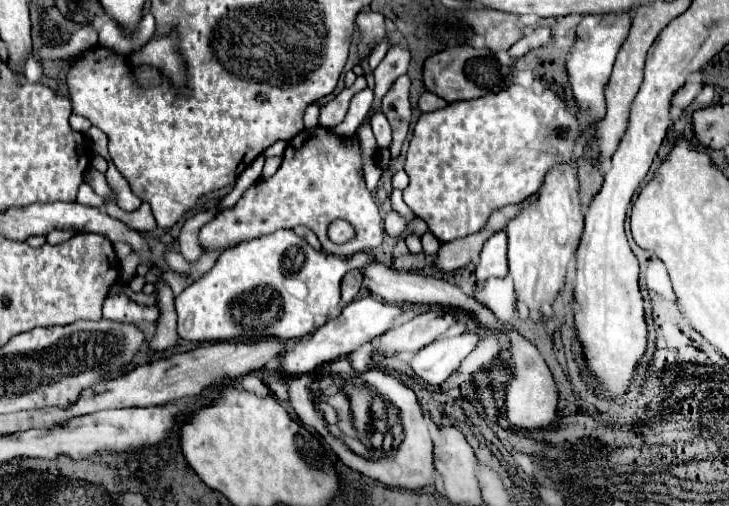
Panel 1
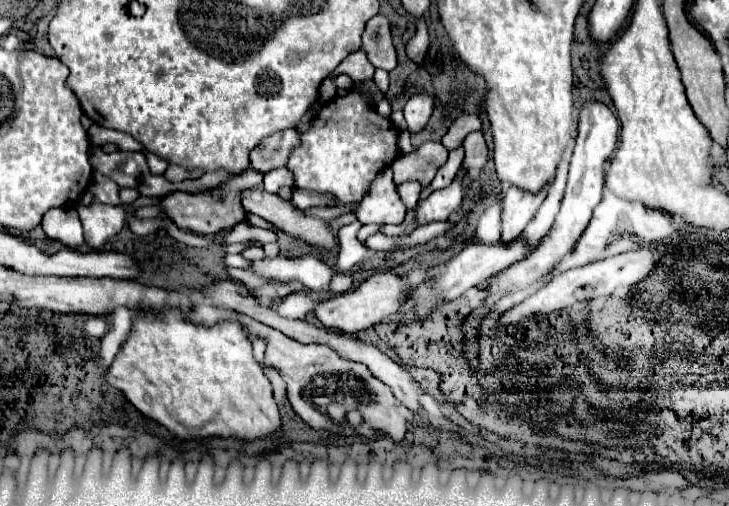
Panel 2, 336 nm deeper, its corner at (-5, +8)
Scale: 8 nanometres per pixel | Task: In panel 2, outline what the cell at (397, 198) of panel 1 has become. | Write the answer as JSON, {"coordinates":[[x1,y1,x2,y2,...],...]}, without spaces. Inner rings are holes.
{"coordinates":[[404,182,404,184,400,184,396,190,398,190,402,202,406,202,408,208,414,208,414,206,418,204,418,198,420,198,420,192,422,192,422,186,420,186,418,182]]}

